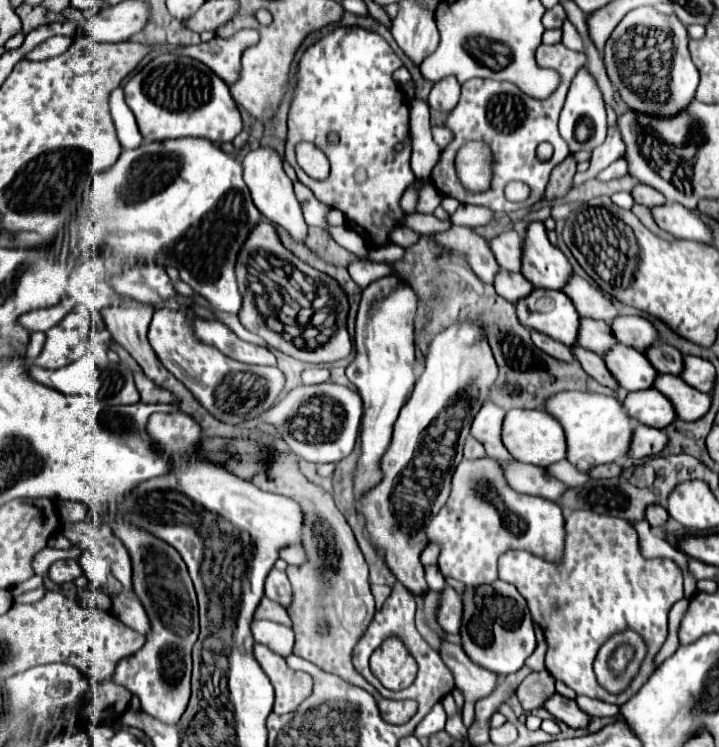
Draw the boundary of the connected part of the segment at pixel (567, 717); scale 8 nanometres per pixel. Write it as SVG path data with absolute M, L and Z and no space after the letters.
M553 694L551 698L545 700L543 708L557 720L565 722L567 726L571 728L585 728L591 720L591 716L587 716L585 712L581 712L575 704L575 700L569 700L569 698L563 698L561 694Z

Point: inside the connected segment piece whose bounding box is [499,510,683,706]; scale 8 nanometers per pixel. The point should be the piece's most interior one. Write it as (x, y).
(604, 585)

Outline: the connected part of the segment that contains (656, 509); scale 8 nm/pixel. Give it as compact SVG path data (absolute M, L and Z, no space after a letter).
M651 504L651 506L647 506L647 510L645 510L645 520L647 520L651 526L665 526L667 518L669 518L667 510L665 510L663 506L659 506L659 504Z

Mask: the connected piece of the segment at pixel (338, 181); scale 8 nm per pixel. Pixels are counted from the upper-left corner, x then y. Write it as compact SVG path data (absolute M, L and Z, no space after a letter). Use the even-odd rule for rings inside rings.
M337 28L335 32L321 38L313 44L299 62L299 84L295 90L295 98L289 110L289 132L285 142L285 160L295 168L297 178L315 194L315 198L329 208L337 208L343 212L352 228L357 228L359 236L369 246L387 246L391 244L389 236L393 228L401 226L405 220L405 212L399 206L399 200L413 182L413 172L409 166L411 158L411 140L409 140L409 102L405 94L399 92L399 86L393 82L391 74L401 68L401 60L389 48L389 44L375 32L363 28ZM329 134L337 134L337 142L329 140ZM299 140L309 140L319 146L329 164L329 176L325 180L315 180L307 176L295 162L295 144ZM401 142L403 150L393 152L393 146Z

